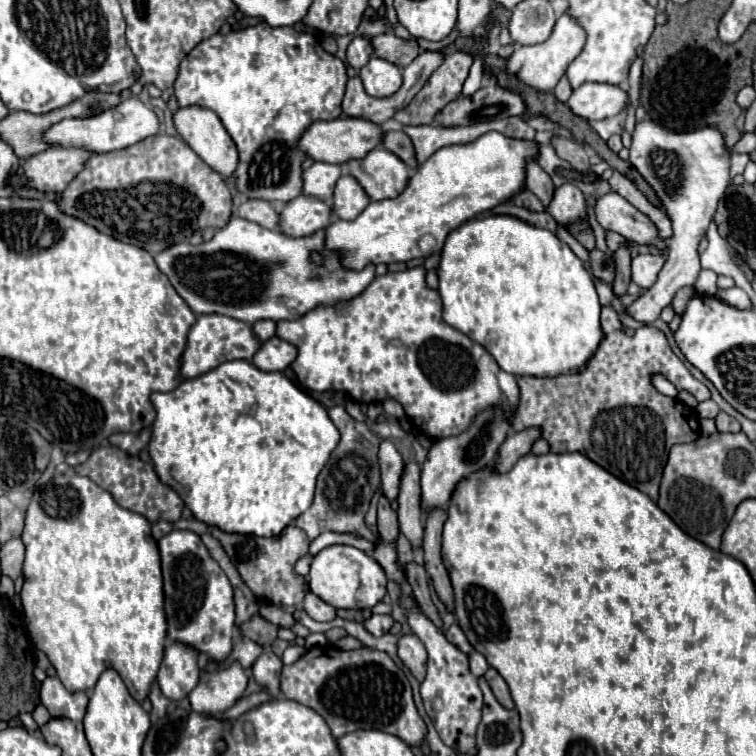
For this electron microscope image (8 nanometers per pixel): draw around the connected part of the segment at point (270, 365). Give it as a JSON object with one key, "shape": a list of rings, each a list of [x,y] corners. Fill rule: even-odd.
{"shape":[[[270,338],[252,356],[252,364],[264,372],[282,372],[296,358],[296,348],[280,338]]]}

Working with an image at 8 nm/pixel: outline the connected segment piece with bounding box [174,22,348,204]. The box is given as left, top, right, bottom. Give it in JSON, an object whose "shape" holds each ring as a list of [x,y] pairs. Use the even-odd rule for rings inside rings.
{"shape":[[[260,22],[252,28],[246,28],[246,30],[238,30],[238,32],[230,32],[230,34],[216,34],[204,42],[200,42],[180,64],[180,72],[178,72],[178,78],[174,82],[174,94],[178,98],[178,106],[192,106],[192,104],[198,104],[202,108],[210,108],[218,114],[218,118],[222,120],[224,128],[228,130],[228,134],[232,136],[234,144],[238,146],[238,168],[234,170],[232,174],[232,184],[234,188],[244,194],[246,198],[258,198],[258,200],[268,200],[268,202],[290,202],[294,200],[294,196],[300,196],[302,194],[302,164],[304,160],[308,158],[306,154],[302,154],[302,150],[298,150],[298,140],[302,136],[302,132],[316,120],[334,120],[334,118],[340,118],[342,116],[342,96],[344,96],[344,90],[346,90],[346,82],[348,82],[348,74],[346,74],[346,66],[340,58],[328,54],[324,48],[322,48],[320,42],[312,36],[312,34],[304,34],[304,32],[296,32],[294,28],[288,28],[288,26],[282,26],[282,28],[272,28],[270,24],[266,22]]]}

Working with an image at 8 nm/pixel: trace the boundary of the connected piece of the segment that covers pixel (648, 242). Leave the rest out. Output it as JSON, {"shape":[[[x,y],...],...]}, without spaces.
{"shape":[[[616,192],[596,200],[594,216],[604,230],[618,232],[638,246],[654,246],[658,250],[668,246],[668,242],[660,238],[652,220]]]}

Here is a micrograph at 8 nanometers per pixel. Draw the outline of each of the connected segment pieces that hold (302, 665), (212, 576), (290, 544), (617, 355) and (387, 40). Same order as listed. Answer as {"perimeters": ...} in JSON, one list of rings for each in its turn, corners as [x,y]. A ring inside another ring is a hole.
{"perimeters":[[[[322,646],[308,650],[298,662],[282,670],[282,694],[318,712],[334,738],[360,728],[374,728],[402,738],[410,746],[422,746],[426,724],[412,700],[412,688],[394,660],[380,650],[340,650]]],[[[172,530],[162,540],[158,540],[158,550],[162,558],[162,576],[164,576],[164,612],[168,622],[168,638],[190,648],[196,648],[200,654],[206,654],[214,662],[224,662],[234,646],[234,598],[232,586],[218,566],[218,562],[208,554],[200,536],[188,530]]],[[[286,526],[278,536],[272,538],[258,538],[258,536],[244,536],[244,534],[228,534],[220,528],[210,528],[210,534],[220,540],[226,554],[236,564],[242,580],[250,586],[250,590],[264,602],[276,606],[300,606],[306,594],[306,578],[294,572],[294,564],[308,552],[310,540],[306,532],[298,526]],[[236,548],[236,554],[234,554]]],[[[602,308],[602,330],[606,338],[586,370],[556,378],[518,378],[520,404],[512,428],[520,432],[530,426],[540,426],[544,432],[542,438],[550,442],[552,452],[582,452],[616,478],[658,500],[658,486],[670,448],[678,442],[694,442],[700,434],[700,424],[692,408],[682,402],[678,406],[674,398],[662,396],[652,386],[652,376],[664,374],[662,370],[680,370],[680,374],[676,374],[678,378],[668,380],[676,388],[692,392],[698,402],[708,400],[710,390],[702,382],[698,382],[696,388],[696,380],[688,368],[680,364],[676,354],[672,362],[672,352],[662,330],[642,326],[634,336],[626,336],[620,328],[616,310]]],[[[392,32],[372,38],[372,46],[374,46],[376,56],[380,56],[396,66],[408,66],[420,54],[416,40],[402,40],[398,36],[394,36]]]]}

